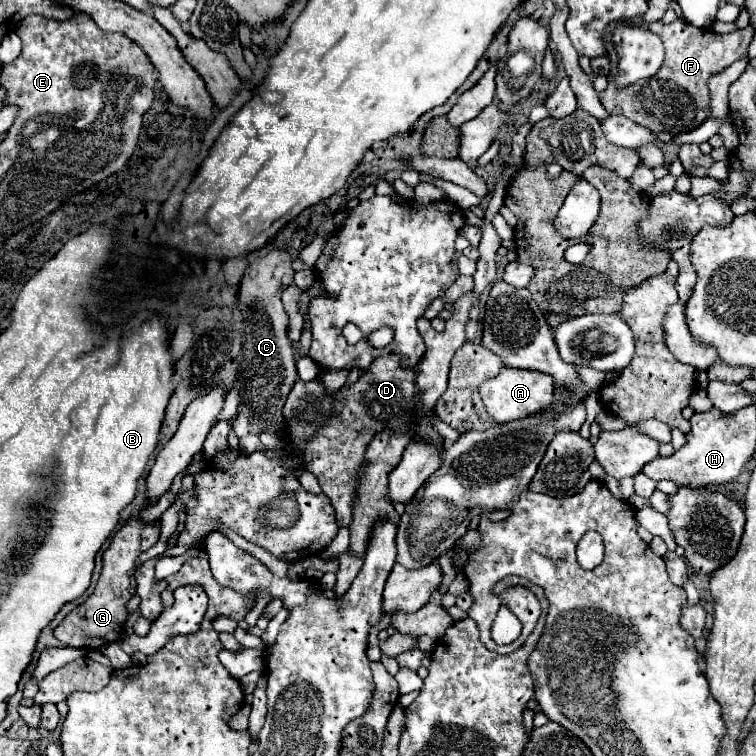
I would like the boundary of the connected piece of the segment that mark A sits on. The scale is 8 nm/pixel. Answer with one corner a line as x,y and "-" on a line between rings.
503,368
499,372
499,376
483,382
479,392
481,392
483,404
489,412
489,416
499,424
507,424
511,420
523,420
523,416
533,416
535,412
541,412
543,408
551,406
553,388
555,388
553,378
543,374
543,372

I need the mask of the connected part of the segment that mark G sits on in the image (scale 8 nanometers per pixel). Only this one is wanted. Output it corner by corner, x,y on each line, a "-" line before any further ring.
137,516
131,518
127,524
123,524
123,528
111,538
109,548
103,552
103,572
99,576
93,594
65,616
65,620
53,630
55,638
65,646
75,646
75,648
85,648
85,646
95,648
95,638
103,642
115,640
123,632
123,624
127,618
127,602
131,600
129,570
135,568
137,558
157,540
159,540
159,522
147,524
143,522
141,516

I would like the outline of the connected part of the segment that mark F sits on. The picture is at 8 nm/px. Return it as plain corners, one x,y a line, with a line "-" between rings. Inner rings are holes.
675,20
671,24
643,24
645,30
657,34
665,44
665,62
659,72
651,78
639,80
635,84
619,88
615,84
617,68
609,70
609,84
601,92
601,102
609,114
621,114
631,118
633,122
649,128
651,132
669,132
681,134
695,130
709,116
709,92
707,80
713,74
723,72
735,60
747,56
747,48
753,38
753,28
747,26
733,34
717,34
709,28
695,28
683,20

